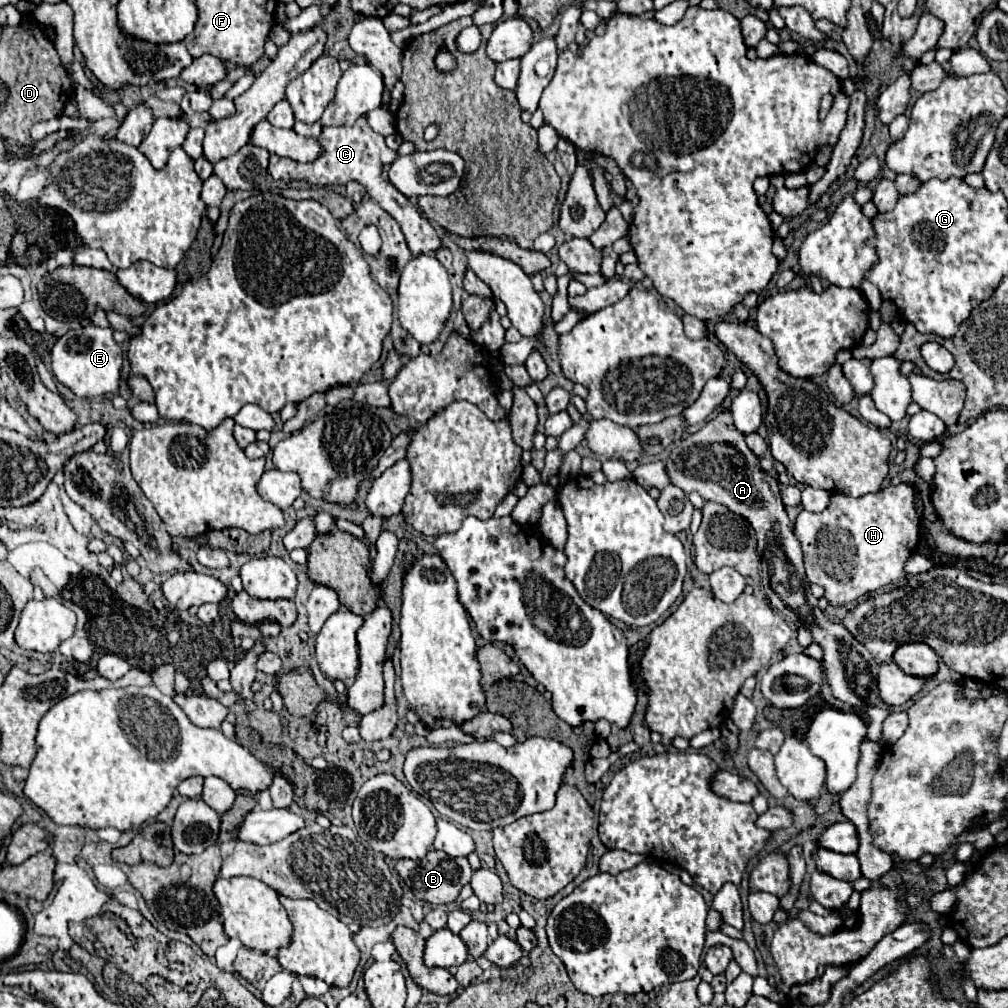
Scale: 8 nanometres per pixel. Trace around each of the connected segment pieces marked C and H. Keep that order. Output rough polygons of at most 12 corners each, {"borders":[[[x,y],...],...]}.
{"borders":[[[366,120],[330,126],[322,154],[272,154],[274,180],[360,182],[402,228],[414,256],[440,250],[428,218],[382,178],[396,152]],[[908,484],[802,510],[806,576],[834,606],[904,578]]]}

